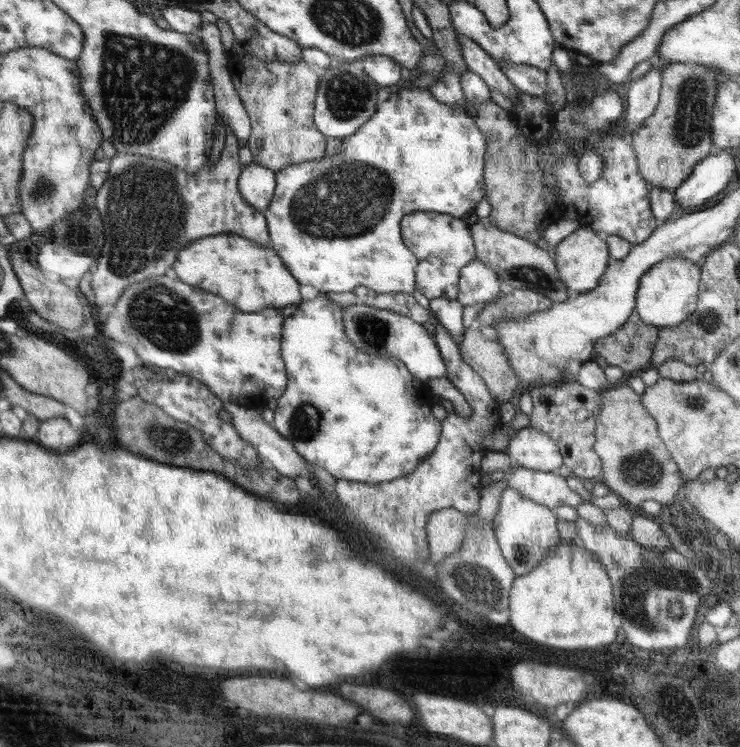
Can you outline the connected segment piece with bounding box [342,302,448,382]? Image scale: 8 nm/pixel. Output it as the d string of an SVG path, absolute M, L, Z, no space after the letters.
M360 302L343 309L344 327L352 345L371 356L395 356L415 375L415 379L428 382L447 375L447 365L439 351L439 344L415 319L404 317L396 311L380 310Z

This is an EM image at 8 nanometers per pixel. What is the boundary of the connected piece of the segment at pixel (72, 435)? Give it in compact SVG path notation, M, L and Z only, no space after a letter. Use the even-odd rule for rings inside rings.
M64 417L42 420L38 425L36 442L48 450L64 453L80 442L80 432L74 430Z

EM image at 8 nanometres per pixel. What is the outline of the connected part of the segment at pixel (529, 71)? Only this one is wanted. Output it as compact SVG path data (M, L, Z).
M493 58L498 62L499 66L503 66L503 70L507 73L509 81L522 92L531 94L535 97L542 97L546 92L546 72L536 68L522 64L509 64L509 62L501 62L497 58Z

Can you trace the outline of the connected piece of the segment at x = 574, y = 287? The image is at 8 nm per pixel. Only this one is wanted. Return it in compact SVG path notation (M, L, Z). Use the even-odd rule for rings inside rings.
M585 224L553 248L559 278L562 278L571 295L587 293L598 286L600 276L606 272L606 266L609 265L608 251L610 250L608 250L607 241L603 234Z

